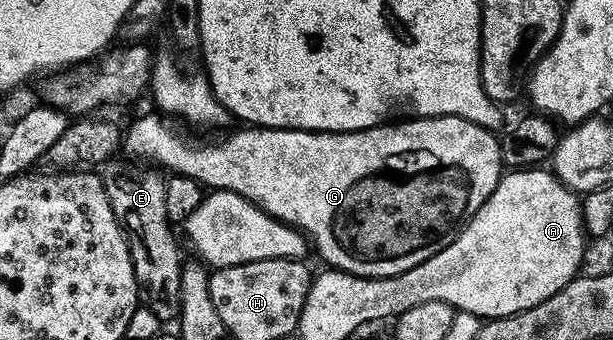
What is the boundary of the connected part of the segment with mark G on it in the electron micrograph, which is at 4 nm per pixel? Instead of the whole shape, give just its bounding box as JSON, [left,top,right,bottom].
[124,112,504,277]

